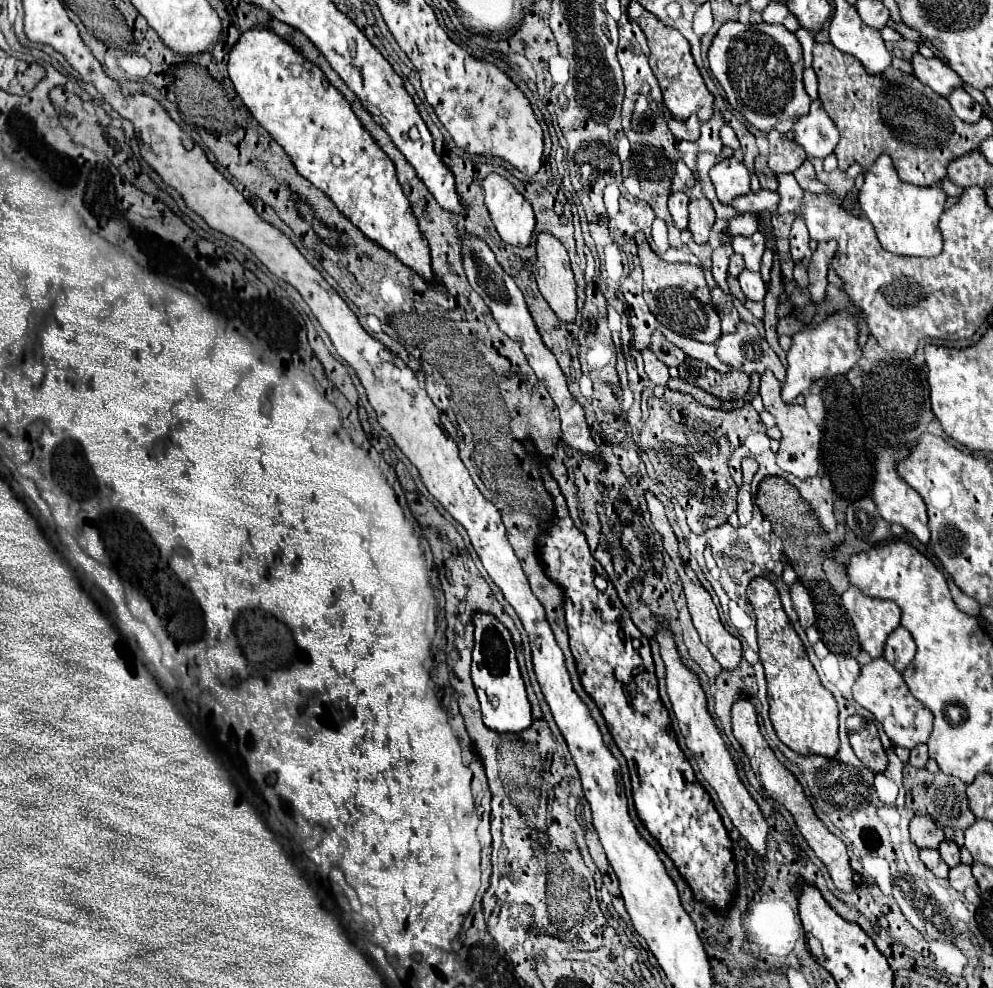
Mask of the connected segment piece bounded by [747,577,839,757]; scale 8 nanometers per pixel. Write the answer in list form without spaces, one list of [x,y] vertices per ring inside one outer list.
[[[753,579],[747,589],[747,599],[753,605],[757,617],[759,657],[767,677],[767,699],[771,705],[771,723],[777,737],[793,751],[801,755],[825,755],[833,757],[839,749],[837,737],[837,703],[833,695],[821,685],[815,667],[811,665],[807,651],[785,615],[779,593],[767,579]]]

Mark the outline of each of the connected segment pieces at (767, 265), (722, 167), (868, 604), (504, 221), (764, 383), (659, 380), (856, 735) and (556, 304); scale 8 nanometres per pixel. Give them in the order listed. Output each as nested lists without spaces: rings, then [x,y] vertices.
[[[765,249],[763,253],[763,265],[761,265],[761,276],[765,281],[767,289],[769,289],[770,271],[773,265],[773,252],[771,249]]]
[[[735,157],[717,161],[711,167],[709,175],[711,175],[711,181],[715,185],[719,201],[725,205],[729,205],[735,197],[751,191],[751,173],[743,165],[743,161],[735,159]]]
[[[849,585],[841,595],[841,603],[857,629],[863,651],[871,657],[881,657],[885,639],[901,625],[899,605],[885,599],[865,597],[855,585]]]
[[[495,173],[483,181],[483,191],[501,239],[513,247],[527,247],[537,225],[531,203],[505,177]]]
[[[767,371],[767,373],[761,375],[761,391],[759,391],[759,395],[763,397],[765,409],[775,417],[777,427],[783,433],[781,447],[777,451],[777,465],[783,471],[793,473],[795,477],[799,477],[803,481],[809,479],[809,477],[815,477],[817,471],[819,471],[819,457],[821,457],[821,447],[819,447],[821,439],[823,439],[821,429],[809,419],[805,407],[783,403],[783,399],[781,399],[781,383],[773,377],[773,373]]]
[[[643,349],[643,361],[645,361],[645,371],[651,383],[655,385],[655,397],[661,397],[663,391],[667,389],[669,381],[669,369],[663,361],[659,361],[651,349]]]
[[[851,715],[847,719],[847,733],[855,755],[863,761],[865,767],[873,773],[883,773],[887,767],[887,753],[881,745],[877,725],[863,719],[861,715]]]
[[[541,233],[537,237],[537,265],[535,267],[537,267],[535,279],[537,279],[539,291],[545,297],[545,301],[549,303],[549,307],[555,311],[555,315],[561,321],[567,321],[567,323],[575,321],[575,315],[577,315],[577,281],[575,281],[573,271],[571,271],[571,261],[569,261],[567,249],[551,233]]]

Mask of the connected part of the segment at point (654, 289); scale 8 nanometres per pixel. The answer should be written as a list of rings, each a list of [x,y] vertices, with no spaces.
[[[643,231],[635,233],[635,241],[645,273],[645,303],[655,319],[683,337],[691,337],[701,343],[715,343],[721,335],[721,319],[713,309],[711,289],[705,283],[703,269],[699,265],[669,265],[667,261],[661,261],[649,247]]]

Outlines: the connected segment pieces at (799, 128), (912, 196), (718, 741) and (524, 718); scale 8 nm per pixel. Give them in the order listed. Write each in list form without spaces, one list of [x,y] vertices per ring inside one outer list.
[[[819,99],[811,101],[811,109],[793,127],[795,141],[805,149],[809,157],[827,157],[839,143],[839,129],[825,113]]]
[[[887,155],[879,157],[871,169],[865,171],[865,183],[859,191],[861,211],[873,223],[883,249],[895,255],[937,257],[941,253],[943,241],[939,217],[945,211],[945,201],[945,191],[939,185],[917,187],[913,183],[901,181]]]
[[[657,625],[655,639],[661,647],[661,657],[663,657],[665,667],[667,667],[667,695],[671,699],[671,705],[673,705],[679,729],[681,729],[685,741],[687,741],[687,747],[695,755],[695,761],[699,765],[701,775],[705,777],[705,781],[719,795],[721,805],[725,807],[727,815],[731,817],[731,821],[737,827],[737,831],[741,833],[741,837],[747,839],[747,843],[757,851],[757,855],[765,855],[769,827],[767,827],[767,823],[761,815],[761,809],[757,807],[757,803],[753,801],[753,797],[749,795],[745,785],[741,783],[741,779],[737,775],[737,769],[735,769],[735,763],[733,763],[733,759],[731,759],[731,755],[725,747],[725,741],[721,739],[721,735],[715,727],[715,721],[711,719],[711,715],[707,711],[707,699],[705,699],[705,693],[701,689],[699,675],[683,663],[679,651],[677,651],[677,645],[675,645],[673,631],[669,629],[669,625]]]
[[[475,615],[475,647],[473,647],[473,667],[471,677],[481,701],[483,721],[489,729],[507,735],[507,733],[521,733],[531,727],[531,703],[527,699],[525,683],[515,659],[515,647],[511,641],[509,631],[491,615]]]

